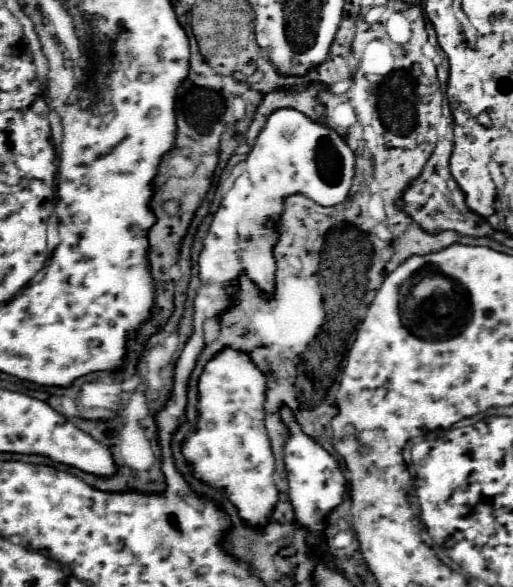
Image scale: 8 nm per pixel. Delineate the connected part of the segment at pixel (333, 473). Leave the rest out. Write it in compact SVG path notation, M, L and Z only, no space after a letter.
M283 407L281 417L285 425L289 427L289 439L285 443L285 465L287 465L287 479L289 479L289 495L291 505L295 511L295 521L303 525L309 531L317 531L323 535L325 529L325 517L341 503L343 491L345 491L345 479L341 475L341 469L337 461L313 439L305 437L301 433L301 427L295 423L293 413Z

